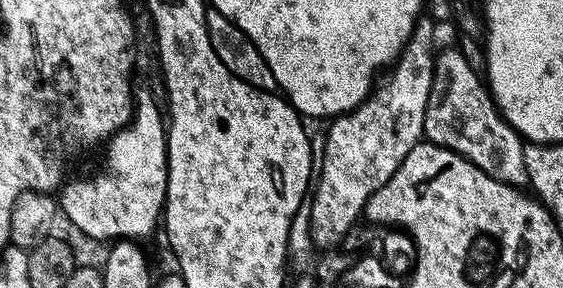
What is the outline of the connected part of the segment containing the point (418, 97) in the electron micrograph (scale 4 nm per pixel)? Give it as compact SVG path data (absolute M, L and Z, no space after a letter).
M432 18L418 19L407 45L401 51L401 56L388 68L387 74L384 76L386 79L382 83L380 80L356 109L345 115L336 116L328 124L323 169L319 181L311 191L313 204L311 205L309 239L314 248L336 248L344 235L353 227L358 226L369 198L379 189L383 189L383 185L387 185L387 181L391 181L395 169L399 169L399 165L403 165L403 157L407 157L407 153L411 153L411 149L417 143L422 142L425 133L423 117L427 113L427 101L431 93L435 61L437 60L435 52L438 50L433 40L433 24Z

